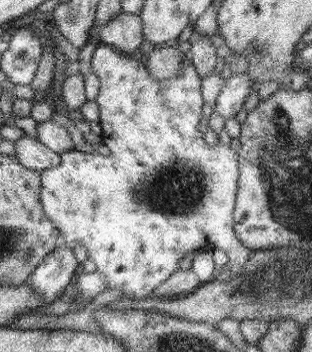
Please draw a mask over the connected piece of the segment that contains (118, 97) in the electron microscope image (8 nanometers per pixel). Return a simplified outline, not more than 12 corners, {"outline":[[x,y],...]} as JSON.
{"outline":[[98,43],[109,156],[62,152],[40,202],[125,298],[180,270],[206,232],[227,267],[230,146],[198,129],[201,78]]}

